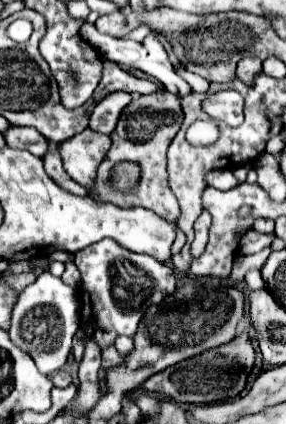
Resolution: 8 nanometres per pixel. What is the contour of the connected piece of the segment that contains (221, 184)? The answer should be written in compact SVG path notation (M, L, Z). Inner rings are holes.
M216 169L216 171L210 171L206 175L206 181L210 187L216 187L220 191L228 191L232 187L238 185L238 179L232 175L230 169Z

